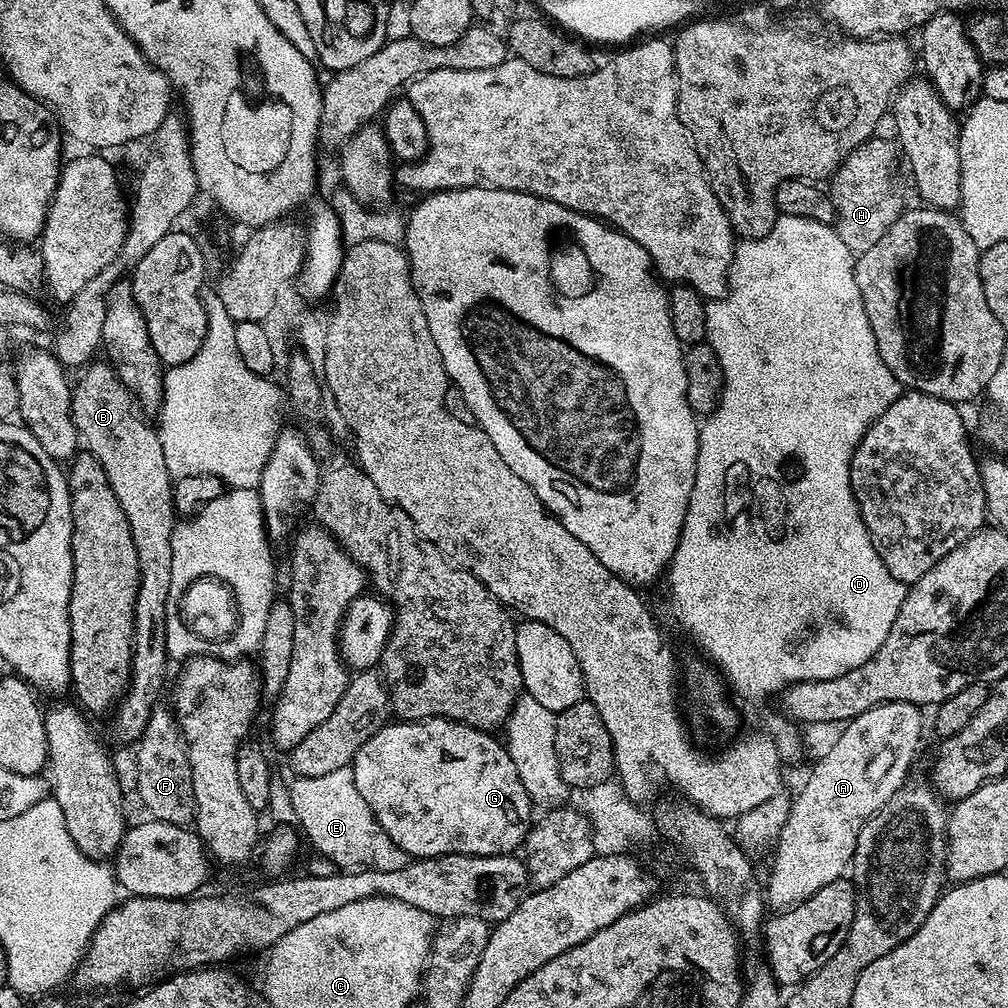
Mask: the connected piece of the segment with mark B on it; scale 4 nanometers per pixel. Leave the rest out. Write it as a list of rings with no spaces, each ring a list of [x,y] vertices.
[[[107,362],[96,363],[89,363],[79,373],[80,381],[75,381],[72,390],[72,421],[79,443],[88,447],[85,448],[87,455],[93,456],[102,470],[106,470],[106,478],[110,478],[110,486],[118,498],[118,506],[122,506],[122,514],[126,514],[126,522],[130,522],[130,534],[134,534],[134,550],[138,550],[140,585],[134,602],[132,666],[126,691],[115,705],[116,717],[112,720],[113,734],[122,743],[132,746],[139,740],[142,730],[146,730],[146,722],[153,708],[157,707],[159,700],[156,699],[164,684],[164,671],[170,665],[166,646],[166,602],[170,598],[170,566],[174,562],[172,535],[178,523],[178,513],[172,501],[174,477],[166,470],[166,454],[162,454],[159,431],[144,421],[147,419],[142,415],[136,399],[130,394],[130,390],[126,390],[112,365]]]

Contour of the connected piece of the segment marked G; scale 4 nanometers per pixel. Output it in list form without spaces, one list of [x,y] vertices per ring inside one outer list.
[[[431,716],[429,720],[405,720],[389,722],[376,731],[358,750],[351,767],[354,774],[354,785],[366,800],[375,818],[381,823],[390,838],[406,852],[409,858],[425,856],[445,856],[446,854],[466,854],[467,856],[506,856],[515,853],[528,837],[528,830],[534,823],[534,805],[526,794],[526,786],[522,786],[522,778],[518,778],[518,770],[514,770],[514,762],[510,758],[507,747],[495,740],[492,732],[483,732],[469,724],[460,724],[457,720],[447,720],[441,716]]]

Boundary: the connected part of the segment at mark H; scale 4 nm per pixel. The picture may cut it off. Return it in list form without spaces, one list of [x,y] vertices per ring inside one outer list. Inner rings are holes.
[[[876,134],[865,144],[859,144],[841,162],[830,180],[830,195],[836,211],[834,227],[842,242],[846,242],[846,246],[850,246],[854,254],[865,252],[870,250],[870,246],[875,246],[878,238],[882,238],[882,234],[886,234],[886,230],[894,226],[905,207],[904,200],[896,189],[898,148],[891,139],[889,140],[883,140],[880,134]]]

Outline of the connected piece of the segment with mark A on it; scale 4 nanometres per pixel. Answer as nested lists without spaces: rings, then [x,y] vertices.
[[[891,700],[858,714],[839,729],[840,737],[813,766],[800,793],[797,796],[795,794],[785,825],[774,841],[776,853],[772,856],[768,884],[766,880],[766,900],[771,907],[773,904],[773,909],[792,908],[810,898],[810,894],[818,894],[818,890],[830,886],[830,882],[841,879],[849,871],[862,826],[875,812],[882,810],[882,806],[886,806],[886,802],[890,802],[893,794],[909,779],[908,766],[920,744],[920,735],[924,732],[924,720],[920,712],[921,709],[910,702]]]

